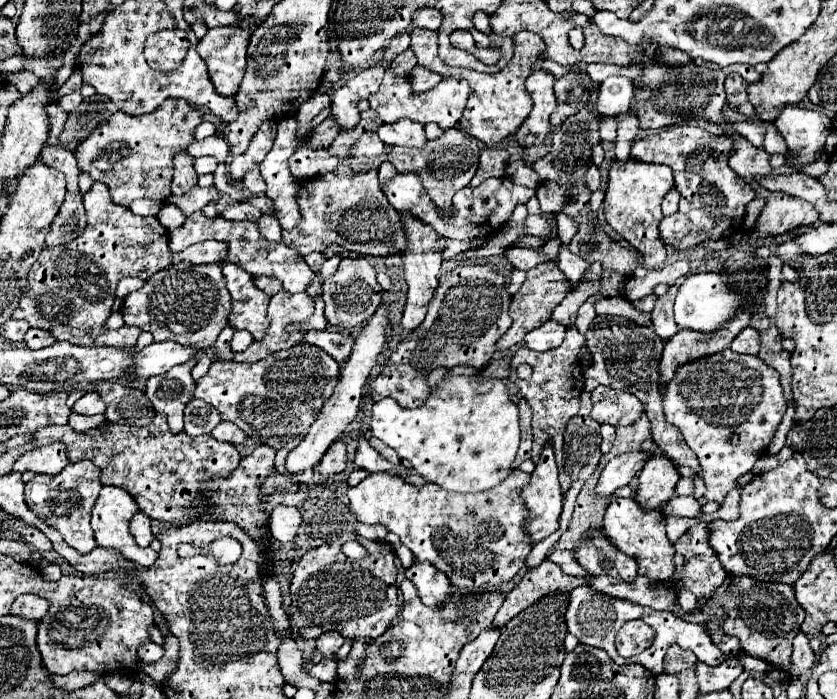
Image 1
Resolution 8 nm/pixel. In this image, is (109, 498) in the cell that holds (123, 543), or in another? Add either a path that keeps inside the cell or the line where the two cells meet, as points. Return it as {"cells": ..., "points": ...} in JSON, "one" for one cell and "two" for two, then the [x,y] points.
{"cells":"one","points":[[107,525]]}

